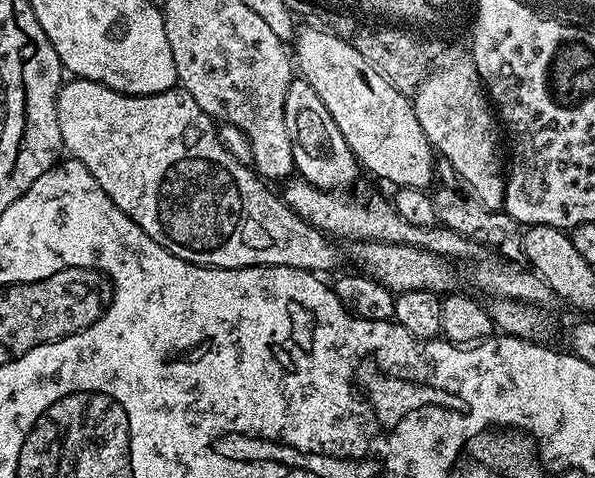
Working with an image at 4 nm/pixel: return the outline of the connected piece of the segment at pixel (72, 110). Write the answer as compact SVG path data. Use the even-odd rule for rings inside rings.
M71 78L59 89L57 118L61 122L61 138L63 139L64 149L74 159L80 160L89 170L89 174L93 174L93 178L97 178L97 182L101 182L101 190L105 190L105 194L109 194L109 198L113 198L115 205L130 220L137 222L137 226L141 226L141 230L145 230L145 234L149 234L149 238L153 238L153 242L157 242L161 246L165 246L165 250L177 254L177 258L187 260L190 264L202 264L209 268L262 268L266 266L269 268L300 268L306 272L314 272L316 274L324 274L323 272L331 271L331 273L334 273L336 271L334 268L339 264L339 252L330 244L332 241L324 233L320 232L319 229L304 222L285 203L282 195L275 193L274 196L267 189L270 187L264 183L254 167L248 166L246 163L243 165L223 145L223 140L219 137L218 130L215 129L218 128L216 121L212 120L209 114L205 114L205 110L201 110L201 106L197 106L193 94L189 94L181 86L170 88L161 94L125 96L117 90L107 88L105 85L98 84L92 80Z

